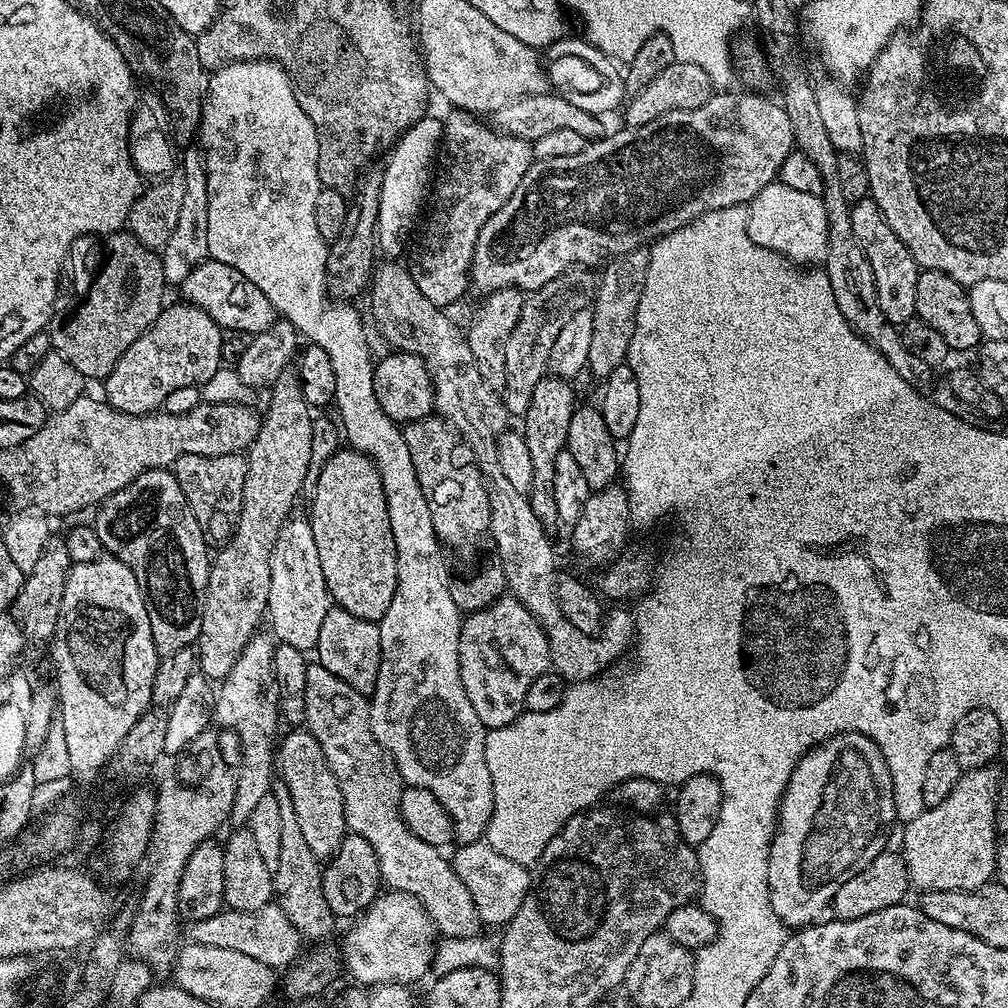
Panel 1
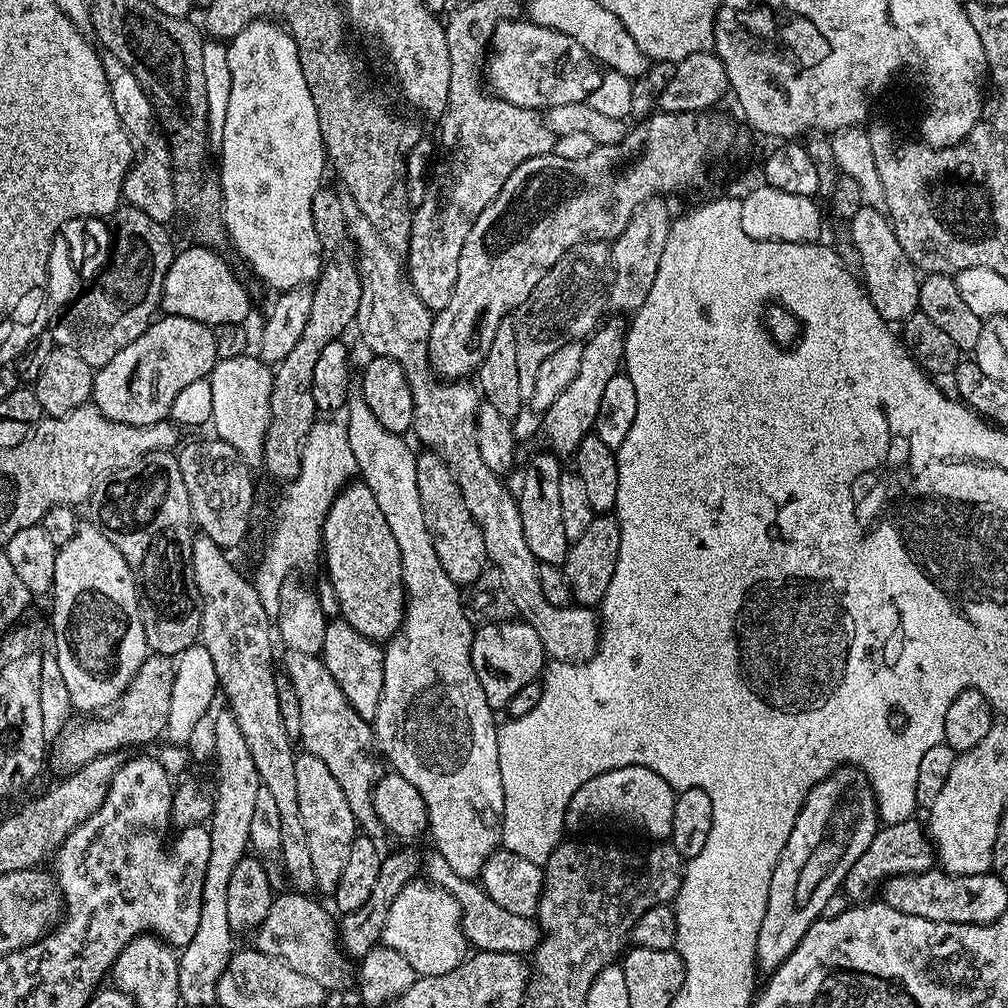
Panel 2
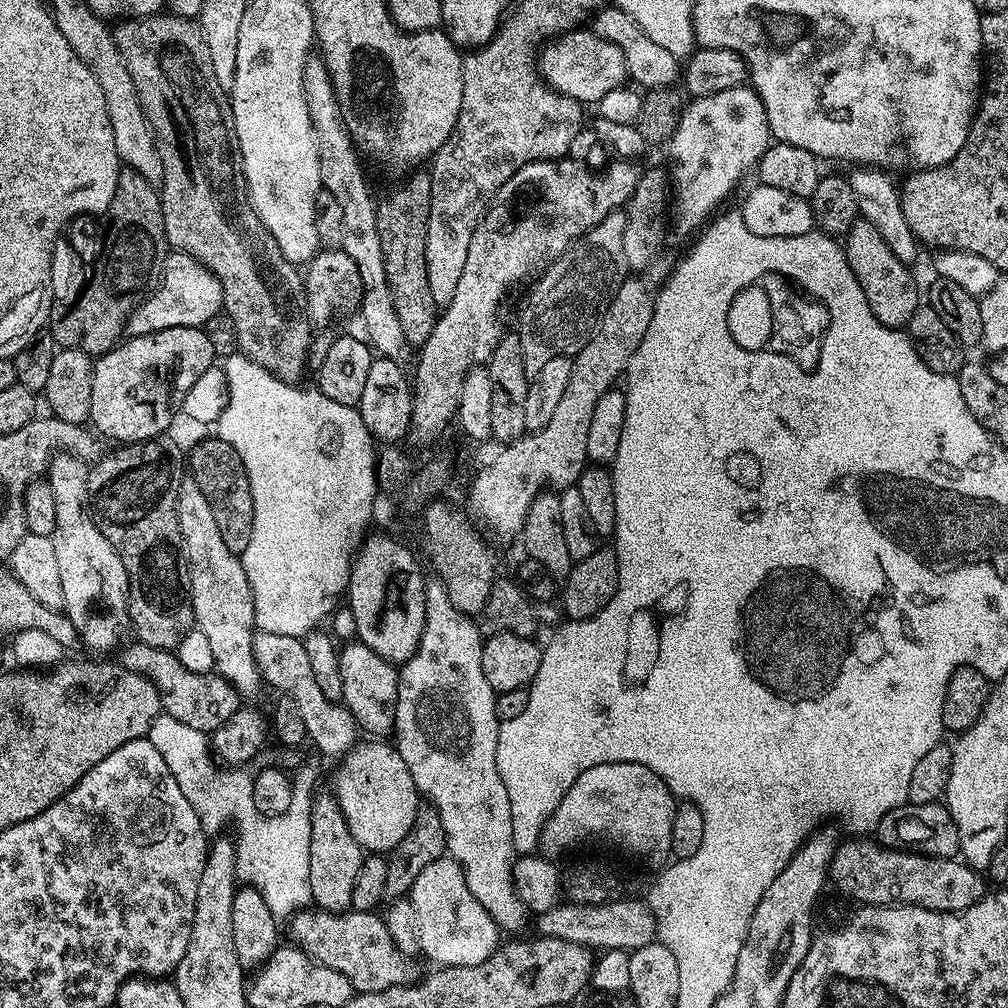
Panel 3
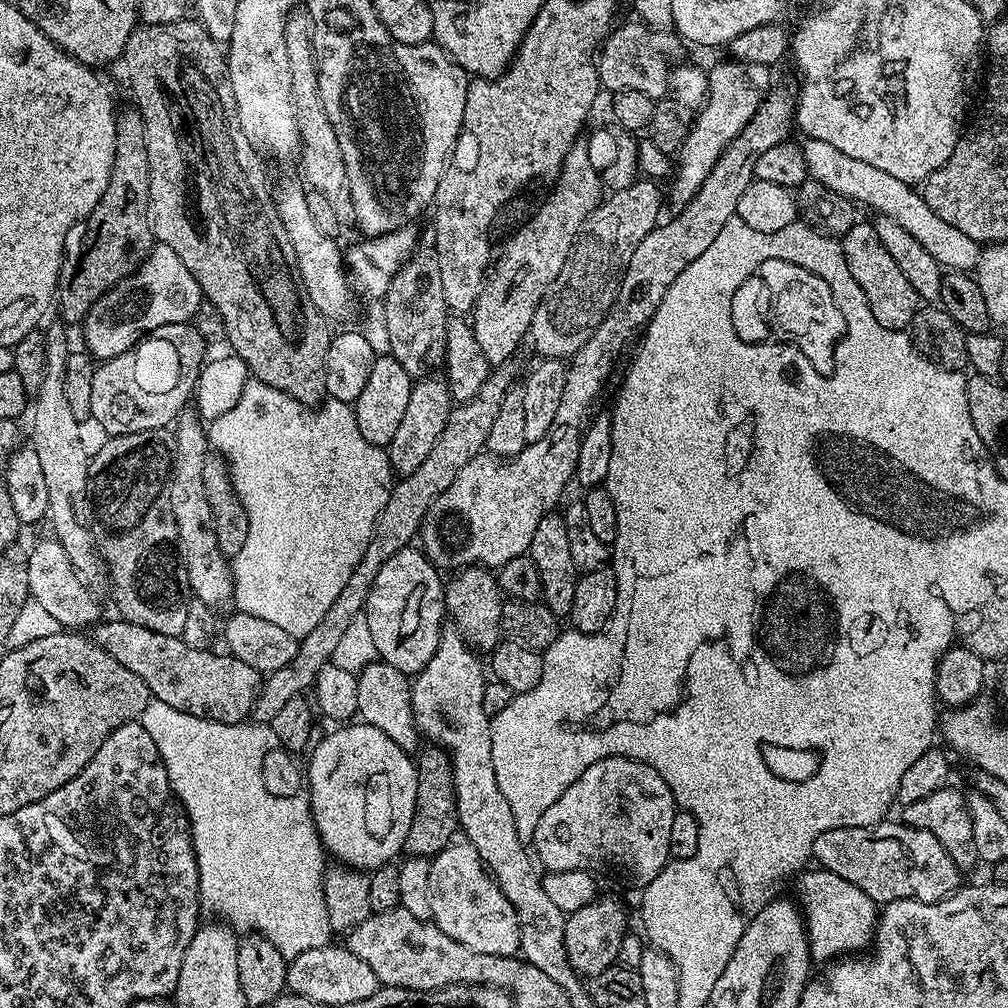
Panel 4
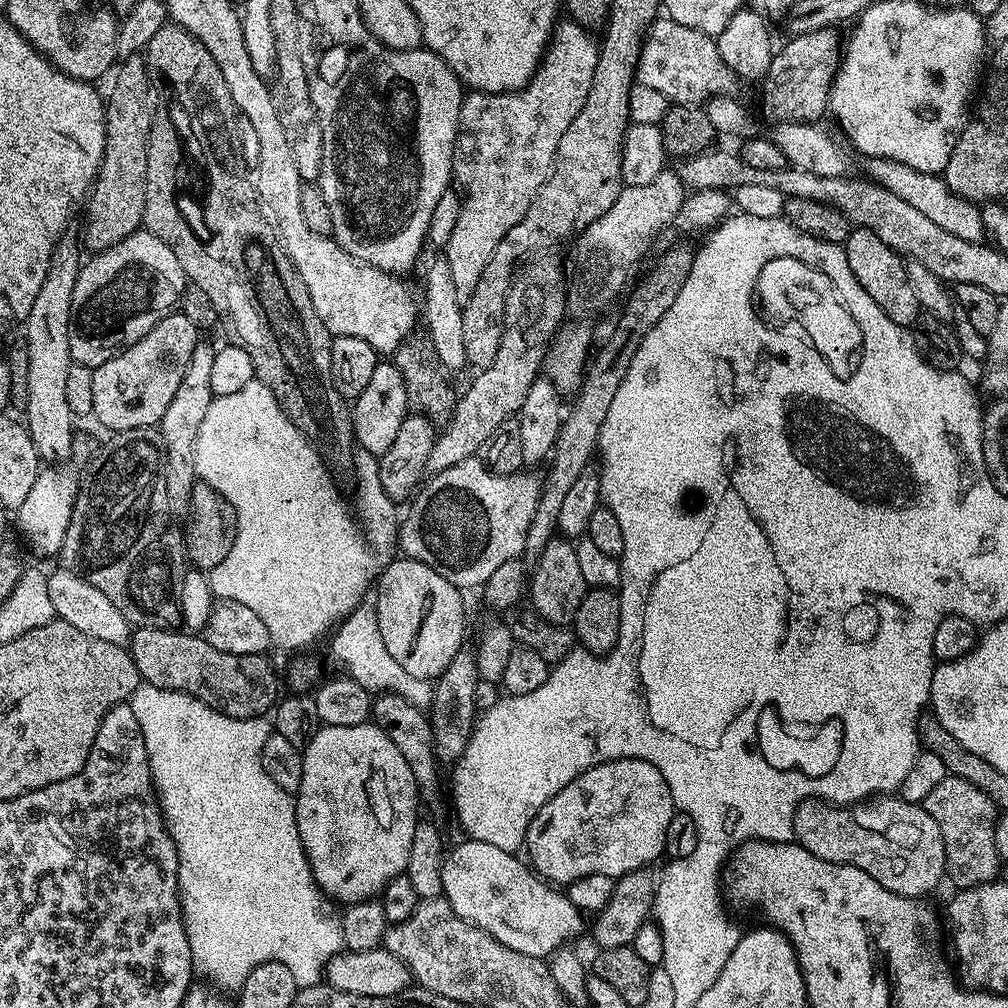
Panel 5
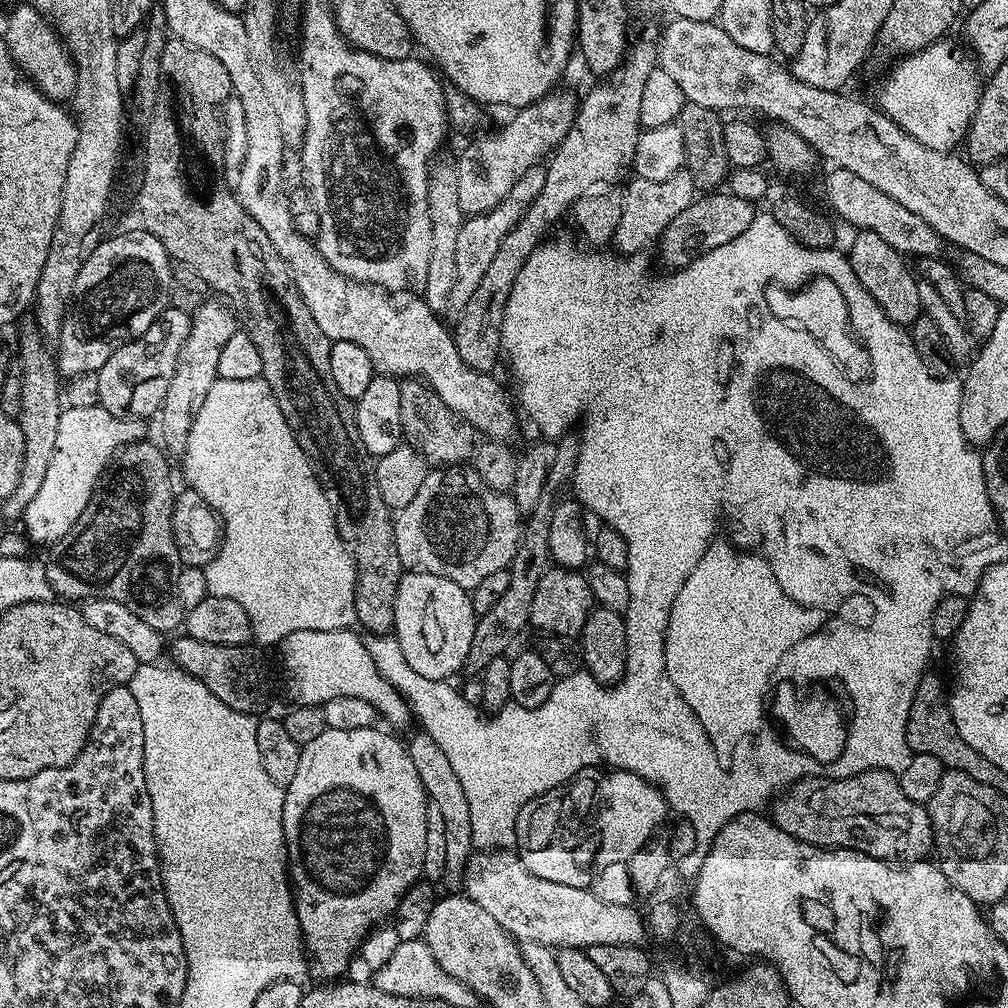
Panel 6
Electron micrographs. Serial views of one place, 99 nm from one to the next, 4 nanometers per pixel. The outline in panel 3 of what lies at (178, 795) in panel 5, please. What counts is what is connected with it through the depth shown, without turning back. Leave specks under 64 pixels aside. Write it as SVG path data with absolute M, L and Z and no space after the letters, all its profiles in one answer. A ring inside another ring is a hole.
M161 714L152 723L146 739L152 743L154 750L158 750L158 754L162 754L166 766L170 766L174 782L182 786L182 794L186 794L190 806L194 806L205 833L220 834L231 820L236 823L236 875L247 887L256 888L258 894L266 898L270 914L274 914L277 921L284 922L287 916L309 907L312 904L310 834L312 801L317 791L315 774L304 772L295 777L290 806L286 806L279 816L266 816L258 810L258 806L254 806L253 773L246 772L248 770L243 767L229 766L223 769L225 772L216 772L212 765L214 752L205 733Z

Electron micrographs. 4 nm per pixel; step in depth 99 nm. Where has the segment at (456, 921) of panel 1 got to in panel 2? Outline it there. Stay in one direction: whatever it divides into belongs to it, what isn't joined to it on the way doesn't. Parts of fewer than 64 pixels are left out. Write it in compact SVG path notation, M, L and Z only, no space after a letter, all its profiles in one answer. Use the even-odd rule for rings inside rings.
M293 648L287 649L283 654L283 675L290 678L302 706L299 743L303 751L314 754L314 758L322 758L322 763L330 769L330 774L334 774L338 786L342 786L342 794L346 794L346 802L350 802L350 810L354 810L359 831L373 838L384 836L385 828L372 804L376 784L382 777L382 760L378 755L373 725L364 720L358 710L354 710L354 706L350 706L346 694L338 690L338 682L330 678L330 670L326 670L320 656L302 654L302 650ZM432 854L429 860L427 858L426 870L427 866L427 879L446 889L460 903L460 925L464 931L465 941L473 949L481 952L518 953L523 956L535 953L543 936L540 923L535 917L520 916L501 908L476 880L467 880L454 874L454 869L446 862L446 858L438 854Z

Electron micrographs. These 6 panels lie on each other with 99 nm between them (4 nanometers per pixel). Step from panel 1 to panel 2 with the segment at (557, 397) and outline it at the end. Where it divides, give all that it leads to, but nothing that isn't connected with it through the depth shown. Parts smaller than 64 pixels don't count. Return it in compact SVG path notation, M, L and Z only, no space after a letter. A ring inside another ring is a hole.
M543 450L528 464L524 472L524 481L518 491L518 503L522 514L522 534L526 534L526 546L530 546L530 554L540 564L563 565L568 557L570 541L566 538L566 530L562 523L562 502L558 491L558 482L562 465L561 457L551 451Z

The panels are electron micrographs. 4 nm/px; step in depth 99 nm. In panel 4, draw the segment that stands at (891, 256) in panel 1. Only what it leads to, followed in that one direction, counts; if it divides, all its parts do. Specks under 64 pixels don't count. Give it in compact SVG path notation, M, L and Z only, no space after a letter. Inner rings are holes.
M857 222L854 226L850 226L848 233L840 240L840 245L846 258L846 266L850 266L854 282L862 286L862 294L866 294L868 311L874 314L877 325L893 330L907 329L922 301L878 238L874 224Z

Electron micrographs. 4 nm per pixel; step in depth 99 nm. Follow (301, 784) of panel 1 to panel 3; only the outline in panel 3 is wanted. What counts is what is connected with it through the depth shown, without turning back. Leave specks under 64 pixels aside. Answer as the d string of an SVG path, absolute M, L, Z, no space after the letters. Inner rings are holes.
M317 795L312 801L312 833L310 834L310 894L312 904L321 912L347 912L352 906L352 895L358 878L358 870L362 870L362 862L366 853L360 843L350 834L350 826L336 805L335 795Z

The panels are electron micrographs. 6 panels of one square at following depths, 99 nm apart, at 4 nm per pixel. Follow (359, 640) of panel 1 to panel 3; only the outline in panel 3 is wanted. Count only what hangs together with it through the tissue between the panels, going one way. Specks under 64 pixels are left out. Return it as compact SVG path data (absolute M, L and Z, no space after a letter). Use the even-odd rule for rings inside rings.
M348 642L339 649L342 672L342 701L349 714L356 720L357 729L369 732L369 737L384 738L396 727L398 702L398 672L392 661L383 660L370 646Z

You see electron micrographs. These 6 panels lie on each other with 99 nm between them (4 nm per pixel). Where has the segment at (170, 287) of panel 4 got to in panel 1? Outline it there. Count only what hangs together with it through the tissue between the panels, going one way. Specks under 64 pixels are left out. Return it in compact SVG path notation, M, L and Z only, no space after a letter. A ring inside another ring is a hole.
M211 258L201 261L182 283L182 290L183 299L206 310L206 314L214 318L221 330L229 328L255 334L272 327L278 319L276 307L272 305L270 298L266 298L266 294L262 294L262 290L258 290L258 286L254 286L250 278L226 266L226 262L218 262Z

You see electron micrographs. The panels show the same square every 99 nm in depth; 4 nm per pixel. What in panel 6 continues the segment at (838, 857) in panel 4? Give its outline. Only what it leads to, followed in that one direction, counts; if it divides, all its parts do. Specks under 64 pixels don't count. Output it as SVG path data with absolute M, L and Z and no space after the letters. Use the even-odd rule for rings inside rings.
M871 768L857 776L831 780L828 776L806 776L795 781L783 794L771 801L770 819L786 834L819 848L854 848L879 860L889 862L920 862L932 848L934 821L928 817L925 805L902 794L897 773L884 768Z

